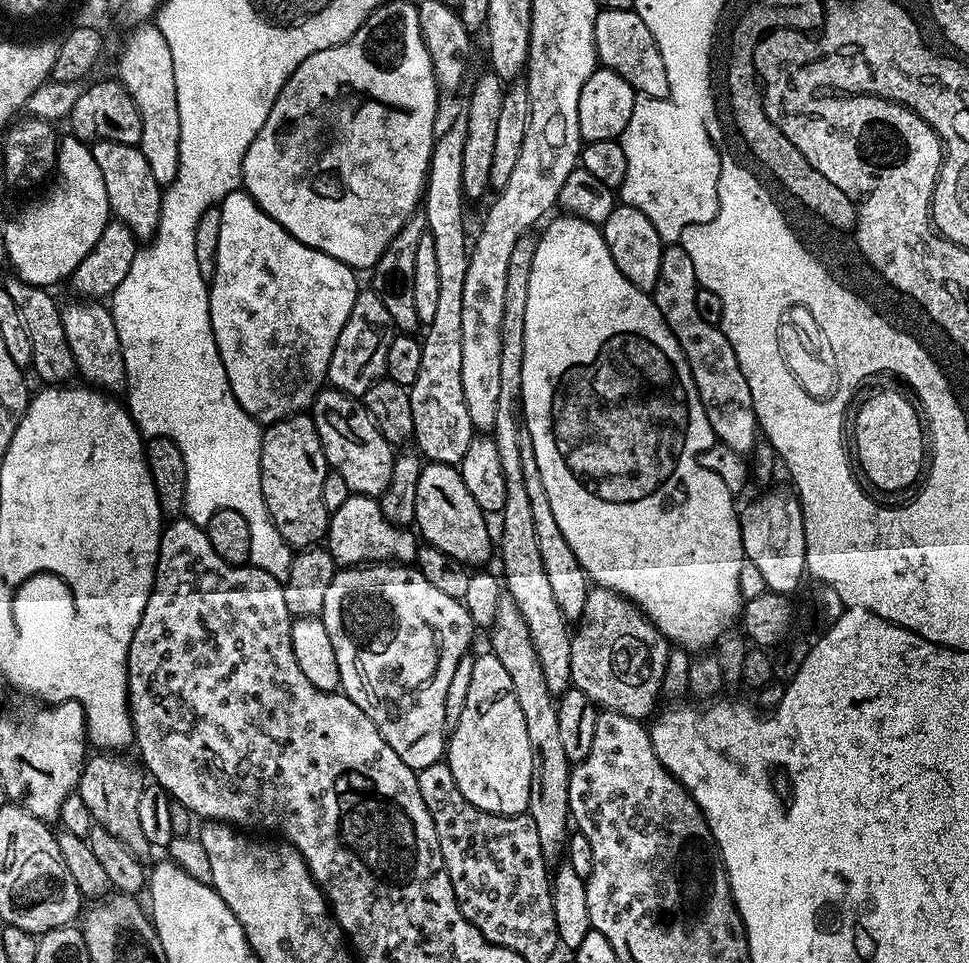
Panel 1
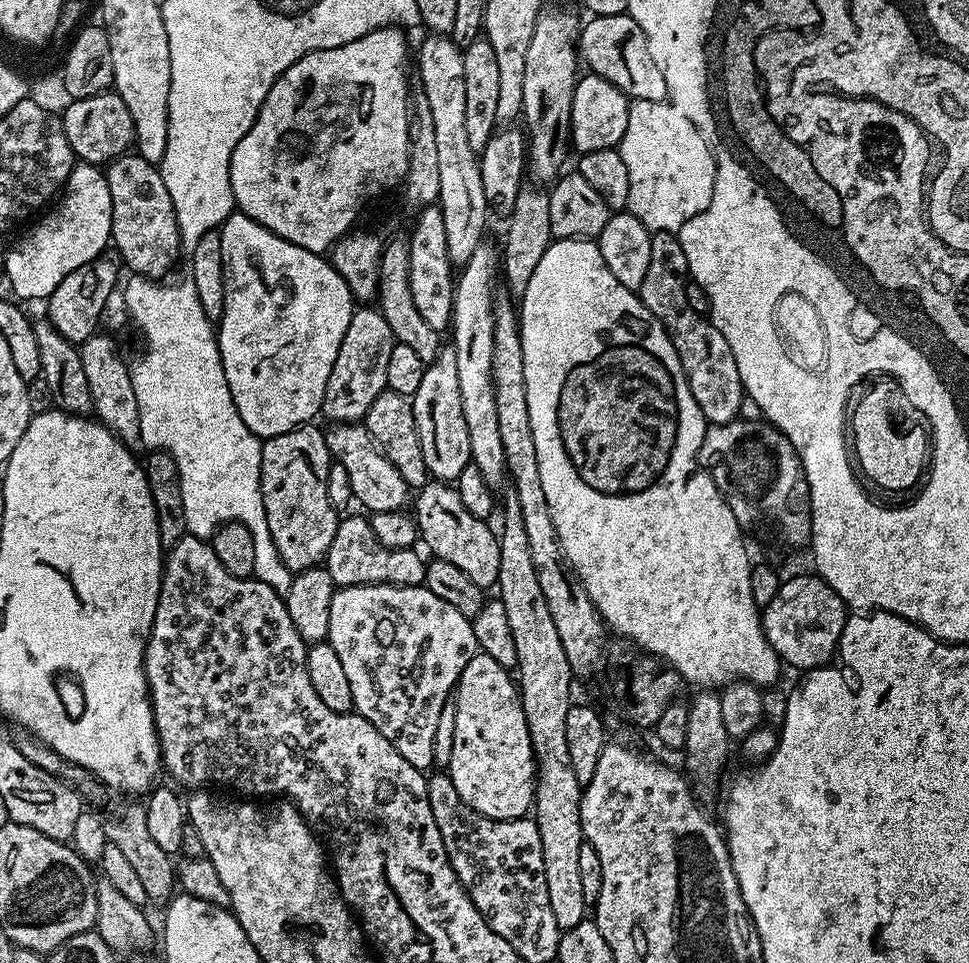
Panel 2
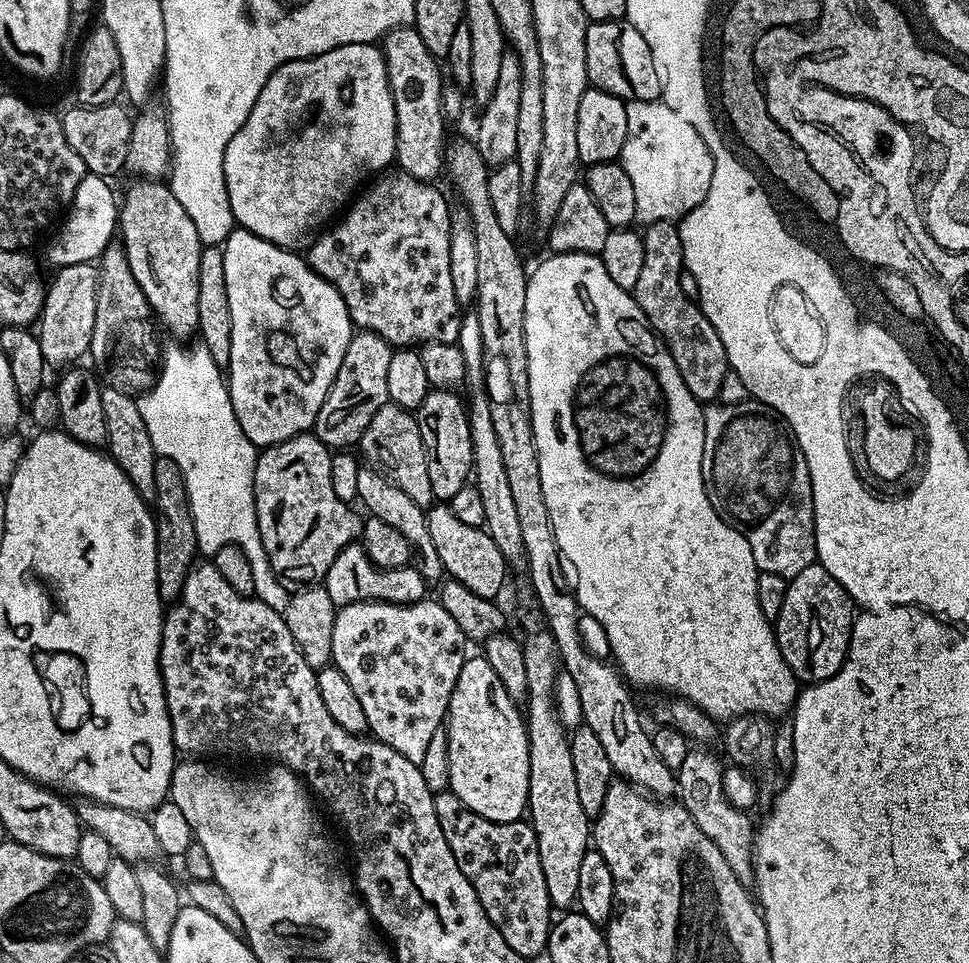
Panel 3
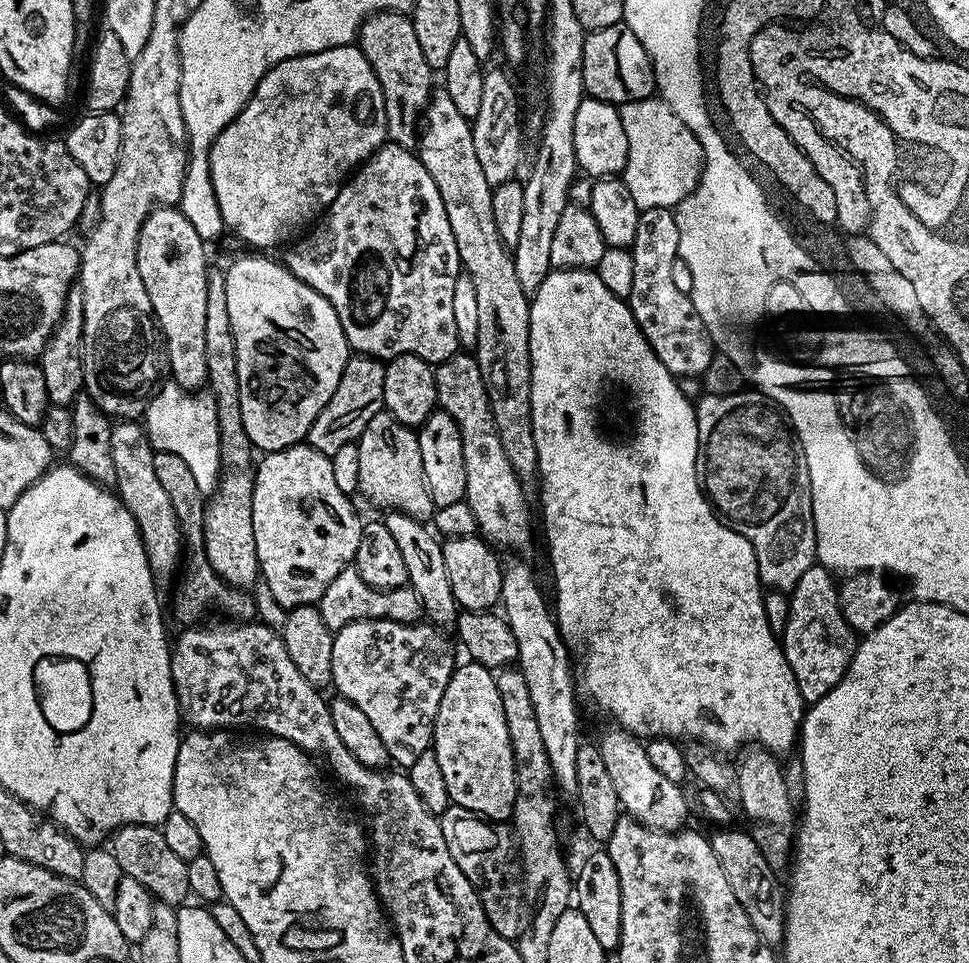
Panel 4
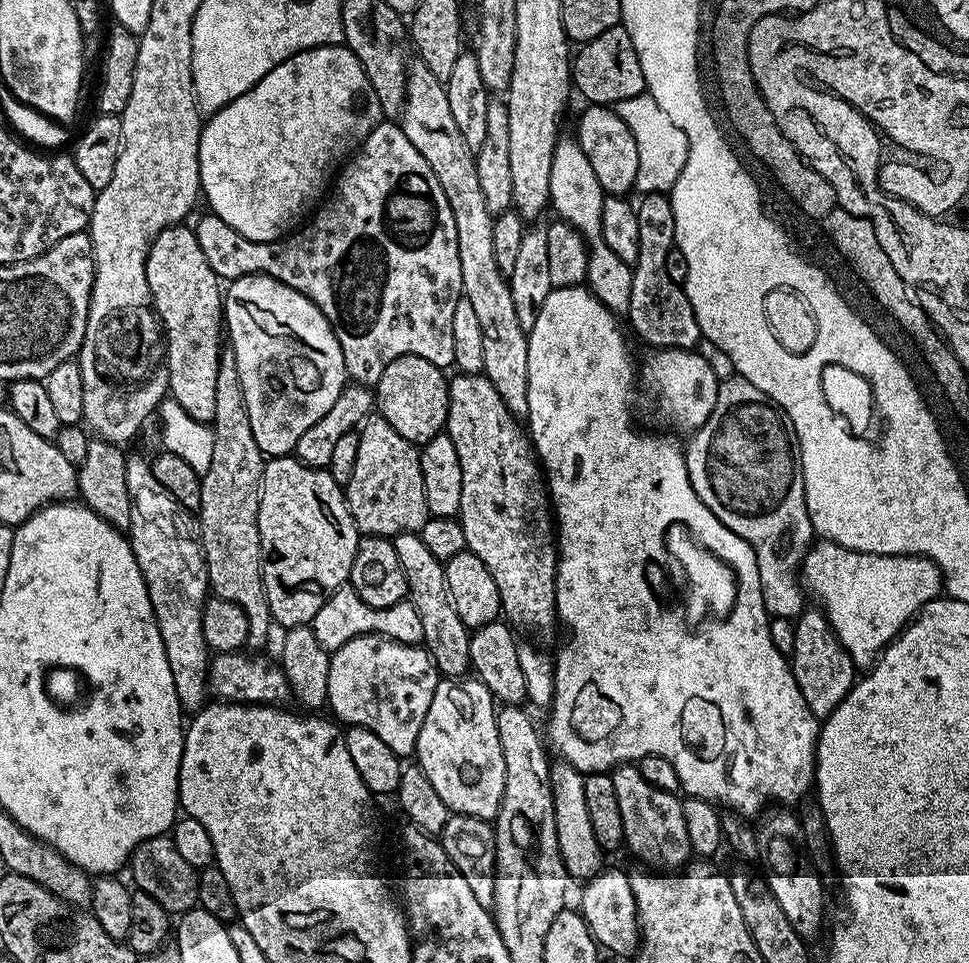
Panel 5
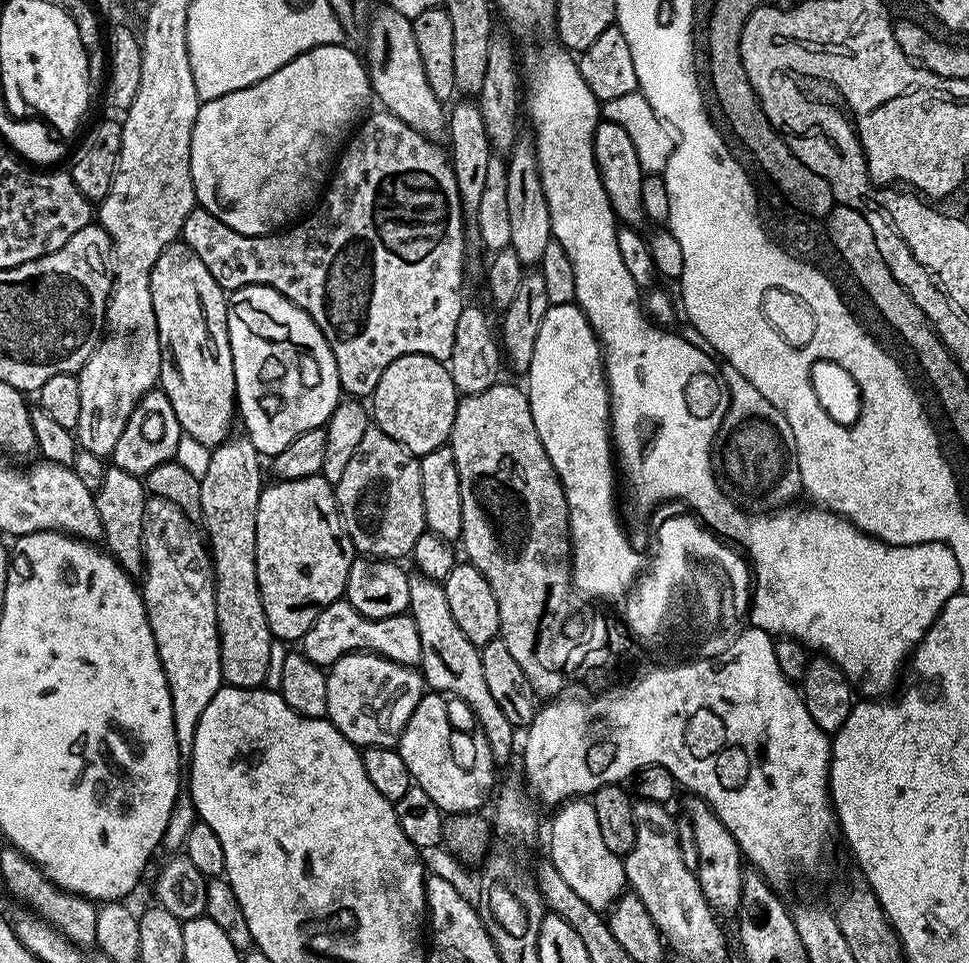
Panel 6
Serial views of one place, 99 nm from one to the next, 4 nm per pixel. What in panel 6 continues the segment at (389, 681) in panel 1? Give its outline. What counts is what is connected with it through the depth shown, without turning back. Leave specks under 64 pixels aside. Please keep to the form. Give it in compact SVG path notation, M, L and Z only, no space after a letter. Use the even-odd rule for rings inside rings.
M351 652L348 656L338 658L335 664L327 669L326 706L329 720L349 744L365 748L396 748L400 735L414 714L414 706L423 698L426 691L423 675L415 667L399 664L384 656L375 656L373 652Z

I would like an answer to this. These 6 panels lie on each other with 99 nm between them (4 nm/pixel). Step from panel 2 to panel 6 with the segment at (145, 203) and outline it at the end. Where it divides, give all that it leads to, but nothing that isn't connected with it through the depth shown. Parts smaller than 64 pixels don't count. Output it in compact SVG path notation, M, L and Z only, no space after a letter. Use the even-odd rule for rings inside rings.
M183 242L166 246L158 262L154 262L154 270L150 274L150 294L160 339L159 391L170 398L170 406L174 406L174 414L178 414L181 433L194 438L209 450L214 449L228 439L233 431L232 416L234 420L238 412L234 358L228 337L228 296L225 289L214 282L214 274L206 270L202 258L198 258L198 254L194 254L194 250Z

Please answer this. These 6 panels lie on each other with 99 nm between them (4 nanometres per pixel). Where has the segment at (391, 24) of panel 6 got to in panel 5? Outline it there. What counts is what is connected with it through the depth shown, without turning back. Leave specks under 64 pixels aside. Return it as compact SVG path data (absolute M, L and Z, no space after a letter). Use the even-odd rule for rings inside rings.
M418 58L408 65L406 78L406 98L404 110L398 123L403 128L406 138L422 158L434 170L434 178L438 178L442 190L446 194L446 202L450 202L450 214L454 214L454 230L458 230L458 262L462 262L462 296L470 302L478 322L482 325L482 358L484 359L483 375L498 390L498 398L506 402L506 406L517 418L528 415L528 337L518 323L518 313L514 310L514 298L510 295L508 277L498 270L498 261L494 258L494 230L492 229L493 216L486 210L486 198L482 198L482 185L478 182L476 157L468 149L462 138L462 130L454 123L450 111L450 101L446 98L445 81L434 78L434 74L426 67L426 62Z

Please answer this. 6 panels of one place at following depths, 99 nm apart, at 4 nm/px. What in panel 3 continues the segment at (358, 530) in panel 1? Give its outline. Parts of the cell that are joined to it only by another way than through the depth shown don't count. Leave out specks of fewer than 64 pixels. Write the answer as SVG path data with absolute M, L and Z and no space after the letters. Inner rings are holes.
M358 542L348 544L330 562L330 570L324 575L322 592L329 601L337 606L362 602L363 600L381 600L391 604L413 604L425 599L426 582L415 566L406 568L379 568L370 562L366 550Z

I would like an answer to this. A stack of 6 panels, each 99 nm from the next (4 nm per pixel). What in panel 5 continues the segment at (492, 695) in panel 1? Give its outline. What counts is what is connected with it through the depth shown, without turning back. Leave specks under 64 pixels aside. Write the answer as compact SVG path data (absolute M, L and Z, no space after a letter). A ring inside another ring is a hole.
M441 678L438 682L430 710L426 710L426 722L422 722L422 730L418 730L414 760L445 802L449 813L477 816L492 822L502 806L502 790L506 786L506 758L502 754L502 742L498 742L498 704L481 680L468 679L461 682L456 678Z

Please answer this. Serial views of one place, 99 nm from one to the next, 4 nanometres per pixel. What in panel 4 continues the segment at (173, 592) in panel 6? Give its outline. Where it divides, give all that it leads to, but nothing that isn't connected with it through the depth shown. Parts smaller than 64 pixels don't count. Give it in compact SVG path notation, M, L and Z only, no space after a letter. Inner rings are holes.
M120 418L113 423L110 430L110 455L114 457L114 492L119 503L124 505L125 512L132 515L132 523L140 532L142 551L148 559L152 577L156 579L157 585L164 586L168 583L171 585L177 575L182 560L182 537L170 494L166 494L154 470L155 453L156 449L149 442L143 423L132 418Z

